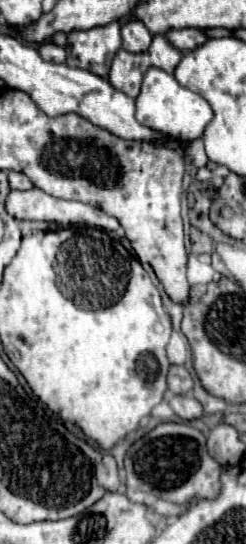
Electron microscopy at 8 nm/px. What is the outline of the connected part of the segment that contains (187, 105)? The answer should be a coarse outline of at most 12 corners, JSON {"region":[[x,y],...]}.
{"region":[[151,67],[137,121],[177,141],[201,137],[213,109]]}

